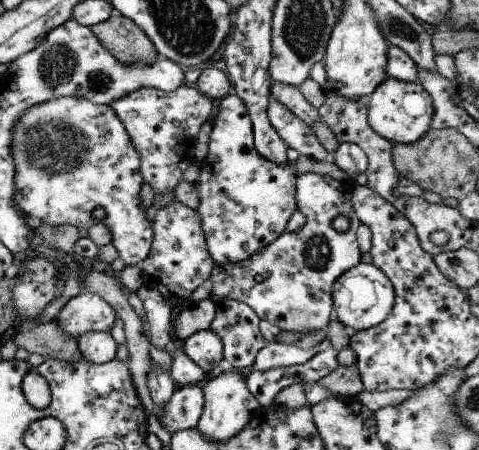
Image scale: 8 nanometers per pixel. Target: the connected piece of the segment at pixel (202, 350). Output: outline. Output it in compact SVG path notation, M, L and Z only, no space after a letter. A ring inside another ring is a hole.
M211 328L194 333L183 343L184 353L210 375L224 366L222 340Z

